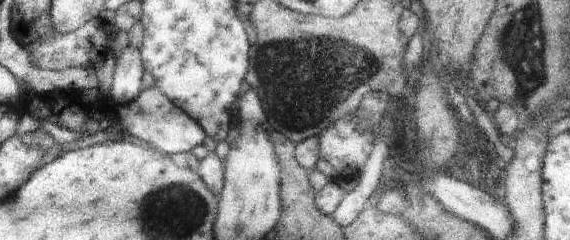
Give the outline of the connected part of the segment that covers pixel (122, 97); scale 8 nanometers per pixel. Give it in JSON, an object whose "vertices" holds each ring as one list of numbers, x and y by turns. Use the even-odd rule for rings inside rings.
{"vertices":[[128,44,124,50,116,54,116,59,110,98,118,104,128,104,128,102,136,100,136,96,143,90,144,68,139,47]]}

